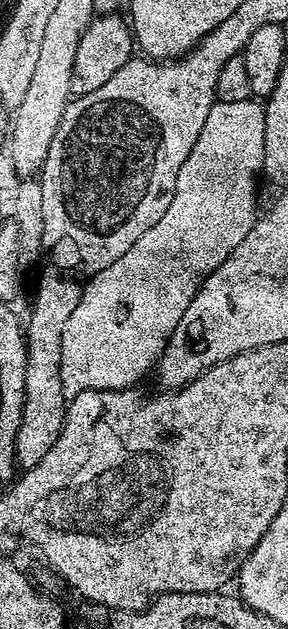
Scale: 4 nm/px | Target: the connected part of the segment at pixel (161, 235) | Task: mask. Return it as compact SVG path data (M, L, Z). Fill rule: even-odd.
M254 99L238 103L217 101L215 105L210 107L210 115L206 115L206 124L202 126L202 135L198 135L198 143L194 143L194 151L190 151L190 155L186 155L186 163L182 163L182 171L178 171L174 199L170 199L170 207L166 207L166 215L162 215L162 219L158 219L158 223L154 223L154 227L150 227L150 231L146 231L146 235L142 235L142 239L138 239L138 243L134 243L134 247L130 247L130 251L126 251L126 255L122 255L122 259L110 263L110 267L95 273L83 286L78 307L74 307L70 320L66 322L66 331L62 331L62 387L65 398L71 399L82 391L94 391L95 389L131 389L140 383L147 373L149 376L150 370L160 360L174 327L178 327L178 319L182 319L182 315L186 315L186 307L190 307L190 299L194 299L196 290L199 289L204 278L210 276L228 258L230 251L234 251L234 247L238 247L238 243L242 243L242 239L246 239L253 221L258 216L256 176L258 178L261 176L263 168L264 111L254 109Z

